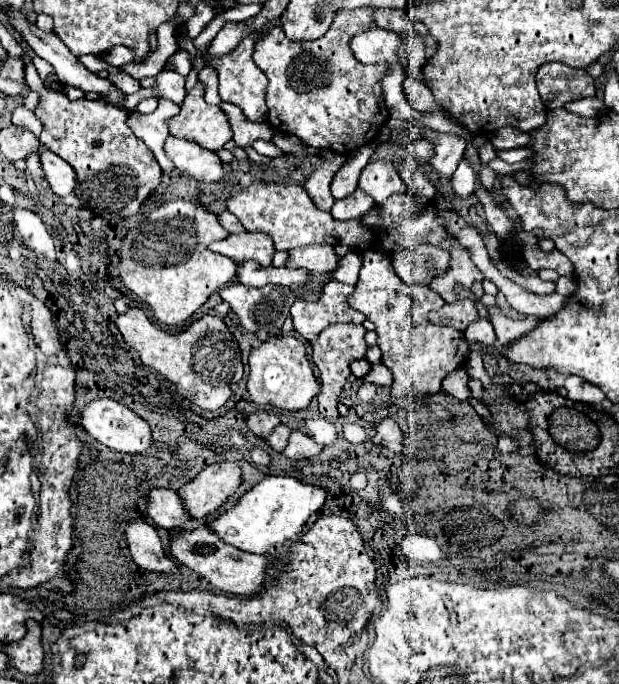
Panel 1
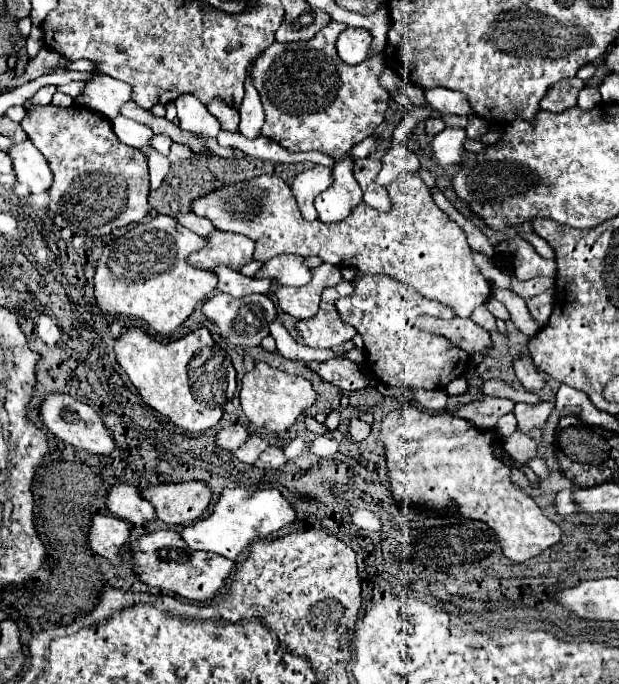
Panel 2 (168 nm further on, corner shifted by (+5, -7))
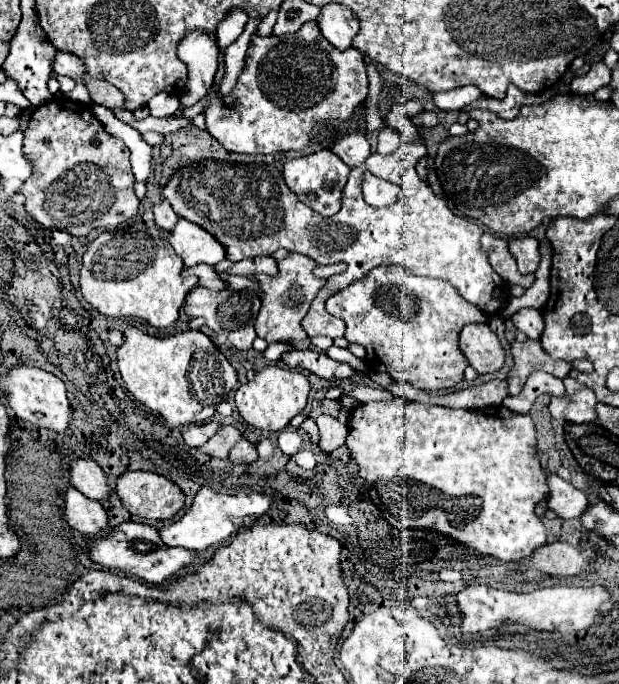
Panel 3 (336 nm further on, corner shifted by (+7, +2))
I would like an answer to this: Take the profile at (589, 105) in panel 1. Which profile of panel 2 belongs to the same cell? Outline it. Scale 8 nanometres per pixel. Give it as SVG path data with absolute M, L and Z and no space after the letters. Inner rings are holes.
M585 86L585 88L579 92L579 104L577 104L577 106L579 106L581 110L591 110L591 108L595 108L599 102L601 102L601 94L599 94L597 88Z

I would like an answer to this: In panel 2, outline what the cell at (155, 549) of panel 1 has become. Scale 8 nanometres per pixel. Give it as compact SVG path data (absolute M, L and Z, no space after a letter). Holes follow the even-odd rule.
M93 514L91 518L91 528L89 528L89 546L93 552L99 556L105 556L113 564L119 564L119 552L121 546L129 538L129 528L127 522L115 518L115 516L105 516L105 514Z

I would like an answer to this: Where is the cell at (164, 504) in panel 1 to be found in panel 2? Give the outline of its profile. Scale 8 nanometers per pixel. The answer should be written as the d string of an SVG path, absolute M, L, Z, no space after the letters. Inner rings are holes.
M113 484L107 490L105 508L135 526L143 526L147 520L155 520L155 510L139 496L139 490L131 484Z

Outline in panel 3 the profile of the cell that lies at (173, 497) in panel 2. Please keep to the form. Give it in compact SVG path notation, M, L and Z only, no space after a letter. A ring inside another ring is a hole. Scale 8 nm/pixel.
M127 471L127 473L123 473L117 481L115 493L123 501L125 509L131 515L141 515L143 519L157 519L157 521L171 519L179 509L183 509L185 497L187 497L181 491L181 487L175 485L171 479L167 479L159 473L151 473L151 471Z

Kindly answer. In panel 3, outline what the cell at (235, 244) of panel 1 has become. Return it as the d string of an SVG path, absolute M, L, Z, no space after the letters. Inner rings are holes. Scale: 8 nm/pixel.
M181 219L175 229L171 229L171 245L185 261L185 267L193 267L197 263L217 265L227 259L225 245L219 243L201 225L187 219Z

